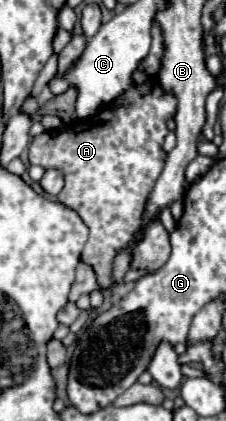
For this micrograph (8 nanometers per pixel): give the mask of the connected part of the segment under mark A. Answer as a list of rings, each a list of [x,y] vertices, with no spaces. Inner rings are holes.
[[[152,22],[152,46],[148,56],[138,64],[138,68],[132,74],[132,86],[122,92],[112,106],[100,110],[92,118],[86,120],[76,120],[60,130],[50,130],[42,132],[40,136],[32,138],[30,150],[28,150],[28,160],[30,164],[38,164],[42,168],[56,168],[64,174],[64,188],[58,194],[58,202],[74,210],[82,222],[90,230],[90,238],[84,246],[84,256],[80,252],[80,260],[88,266],[92,266],[100,290],[106,290],[112,286],[112,262],[114,256],[120,250],[132,250],[132,270],[144,270],[148,274],[160,270],[164,262],[170,258],[170,234],[162,226],[160,218],[144,222],[144,206],[148,202],[148,194],[154,188],[156,178],[160,176],[164,162],[166,162],[166,152],[162,150],[164,138],[168,134],[166,122],[174,118],[176,114],[176,96],[170,92],[164,92],[158,82],[158,72],[162,66],[162,56],[164,56],[164,36],[158,26],[158,22]],[[142,232],[142,238],[134,242],[134,236]]]

